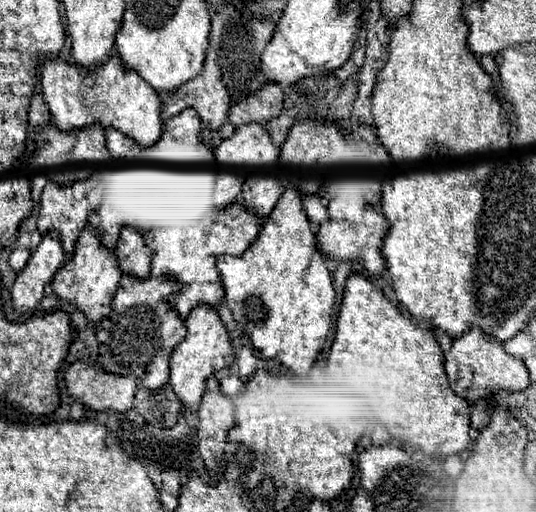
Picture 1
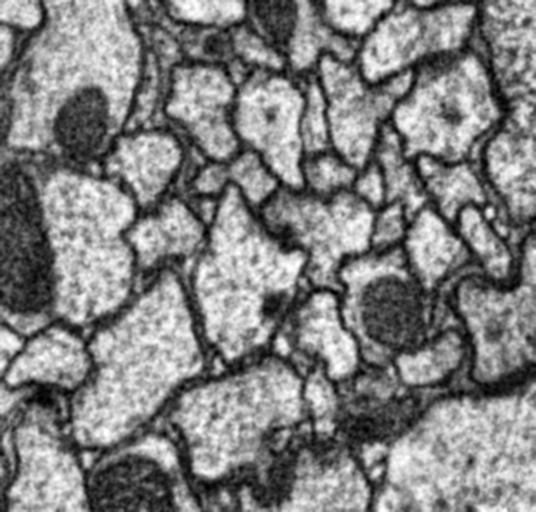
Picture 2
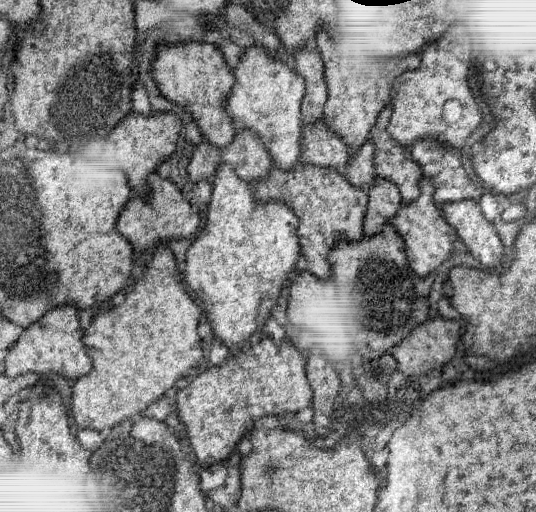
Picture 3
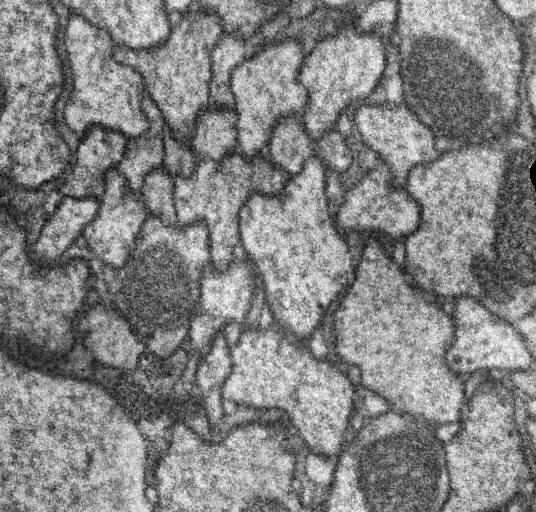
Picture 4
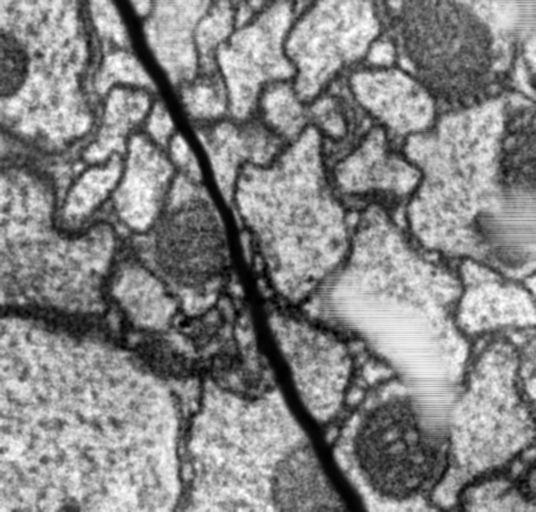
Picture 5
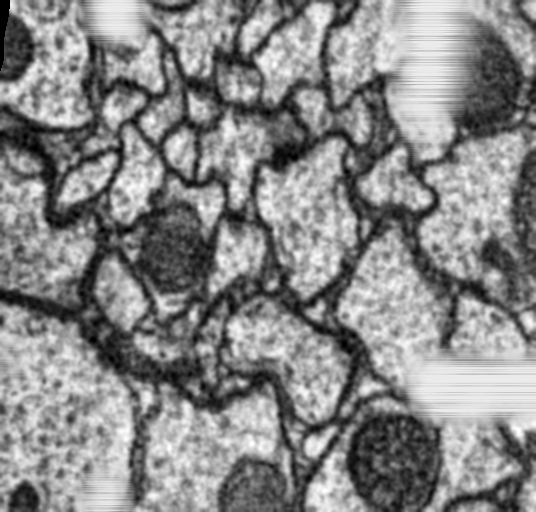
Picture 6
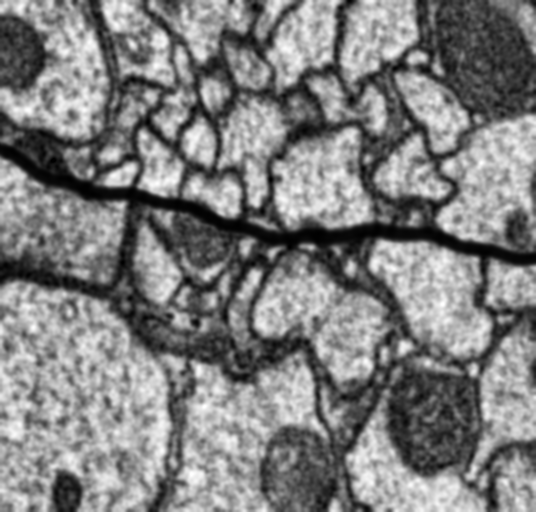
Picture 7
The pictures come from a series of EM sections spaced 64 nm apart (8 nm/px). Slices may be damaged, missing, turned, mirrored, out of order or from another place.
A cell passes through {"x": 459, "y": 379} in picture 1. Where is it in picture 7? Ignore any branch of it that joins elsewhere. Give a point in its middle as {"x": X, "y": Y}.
{"x": 516, "y": 280}

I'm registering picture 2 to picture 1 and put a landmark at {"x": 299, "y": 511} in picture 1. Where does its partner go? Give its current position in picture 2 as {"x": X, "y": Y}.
{"x": 242, "y": 500}

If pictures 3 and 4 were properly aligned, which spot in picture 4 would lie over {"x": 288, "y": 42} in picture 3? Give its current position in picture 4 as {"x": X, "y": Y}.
{"x": 247, "y": 42}

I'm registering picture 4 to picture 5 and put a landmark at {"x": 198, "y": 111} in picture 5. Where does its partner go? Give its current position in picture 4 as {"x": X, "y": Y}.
{"x": 209, "y": 130}

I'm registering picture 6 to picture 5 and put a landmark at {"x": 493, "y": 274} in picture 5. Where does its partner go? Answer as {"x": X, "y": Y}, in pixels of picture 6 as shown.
{"x": 489, "y": 312}

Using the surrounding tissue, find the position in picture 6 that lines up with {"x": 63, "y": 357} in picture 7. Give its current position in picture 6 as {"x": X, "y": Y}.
{"x": 28, "y": 370}

